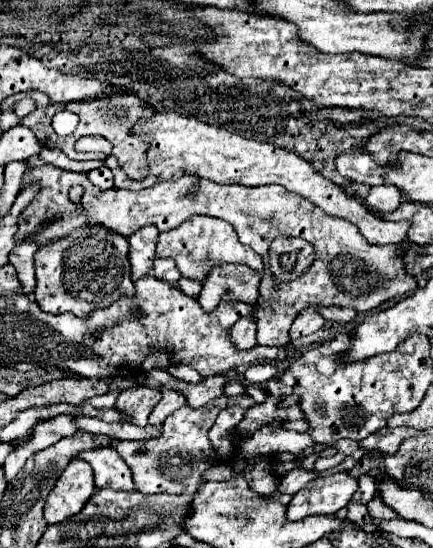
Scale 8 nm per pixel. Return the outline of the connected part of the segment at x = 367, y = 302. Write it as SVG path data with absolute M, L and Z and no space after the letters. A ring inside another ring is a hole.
M42 165L26 171L26 175L22 177L20 189L26 189L32 183L36 183L40 191L18 217L16 243L34 239L42 247L56 239L64 239L72 231L88 225L98 225L122 237L130 237L134 231L150 223L154 223L158 231L176 229L192 215L208 215L208 217L228 221L238 233L240 243L260 253L264 263L260 297L258 297L258 305L254 307L254 319L258 323L258 345L268 345L268 347L288 345L290 325L294 317L306 307L340 305L340 307L354 307L366 313L394 297L402 297L408 291L416 289L416 281L402 271L402 263L400 261L394 263L396 245L370 245L362 237L358 227L348 223L346 219L332 217L320 211L320 207L306 201L304 197L290 193L278 185L222 187L206 179L188 175L188 177L156 183L154 187L148 187L142 191L124 191L116 187L102 191L87 179L85 173L62 171L54 165ZM194 183L198 183L198 195L186 195L186 191L194 187ZM75 185L82 185L86 189L82 197L80 213L76 205L68 199L68 189ZM56 215L60 215L62 219L52 223L50 219ZM276 237L302 237L316 251L316 259L310 271L306 271L302 279L290 281L286 287L276 287L270 275L268 247Z

